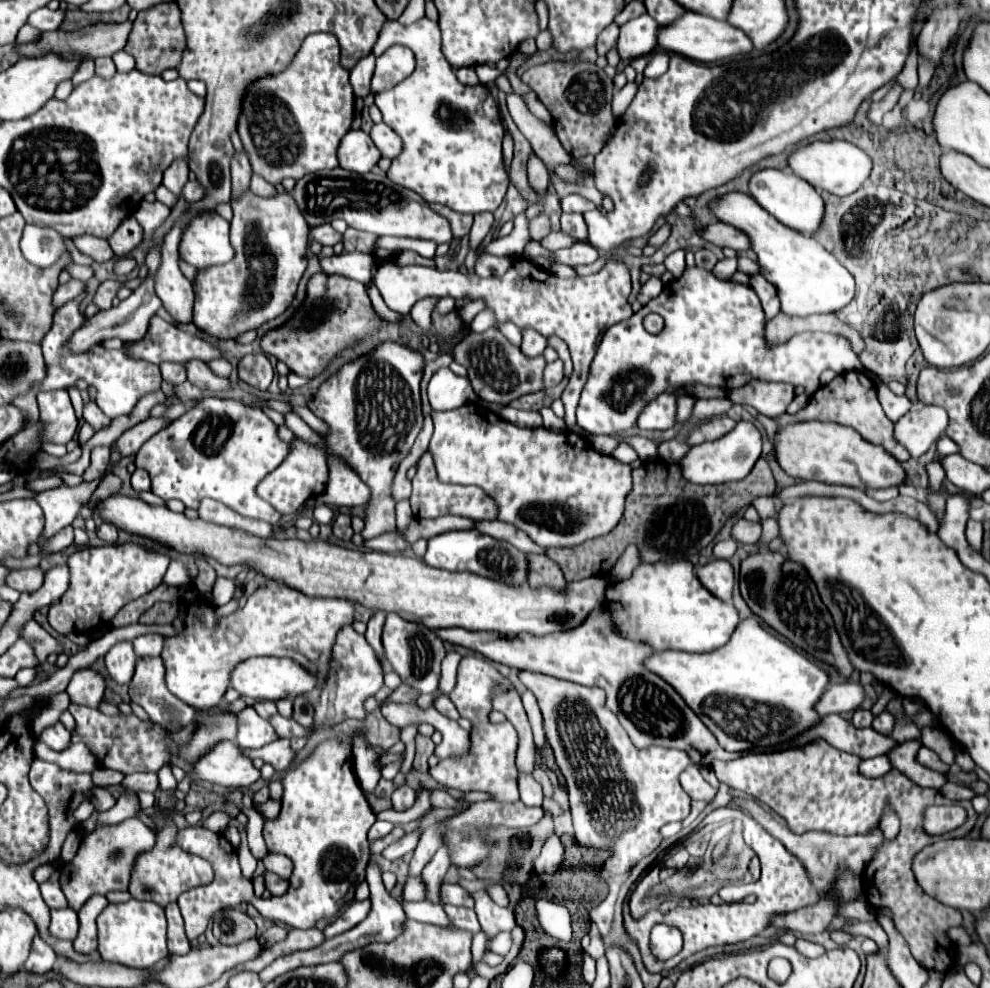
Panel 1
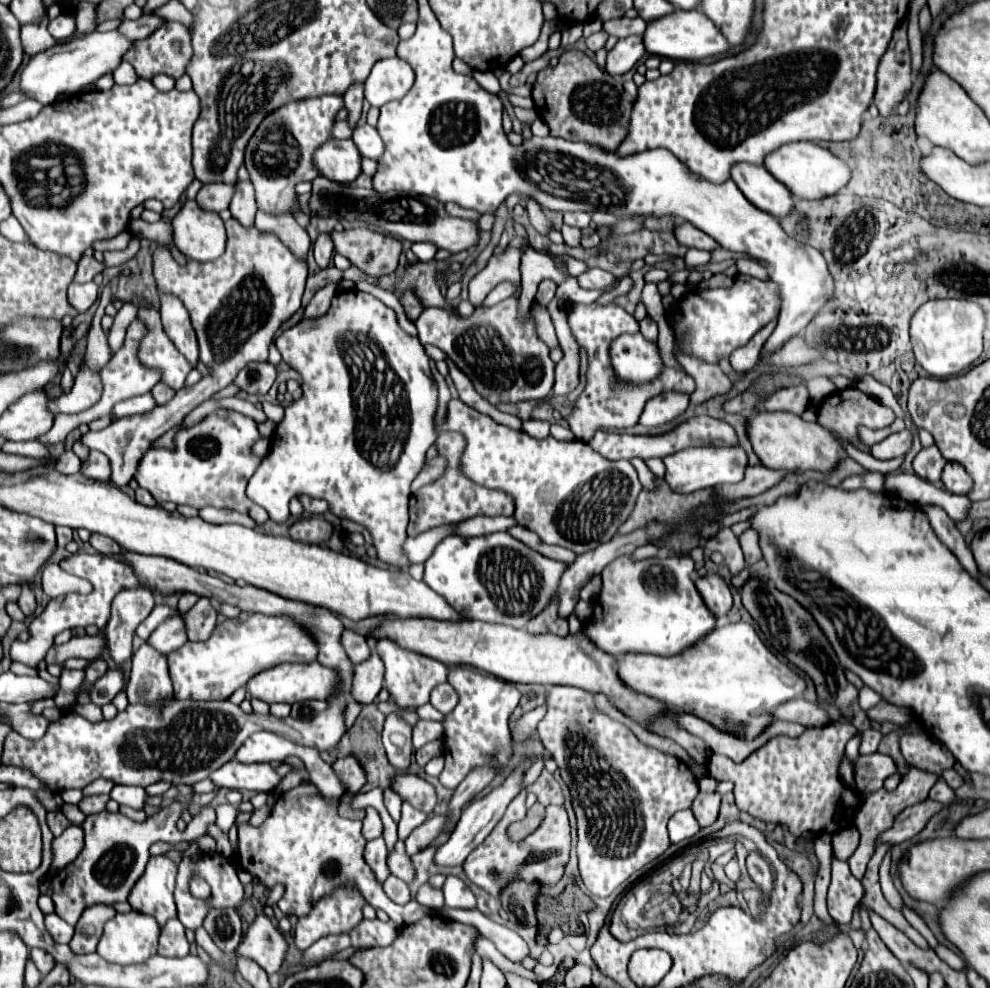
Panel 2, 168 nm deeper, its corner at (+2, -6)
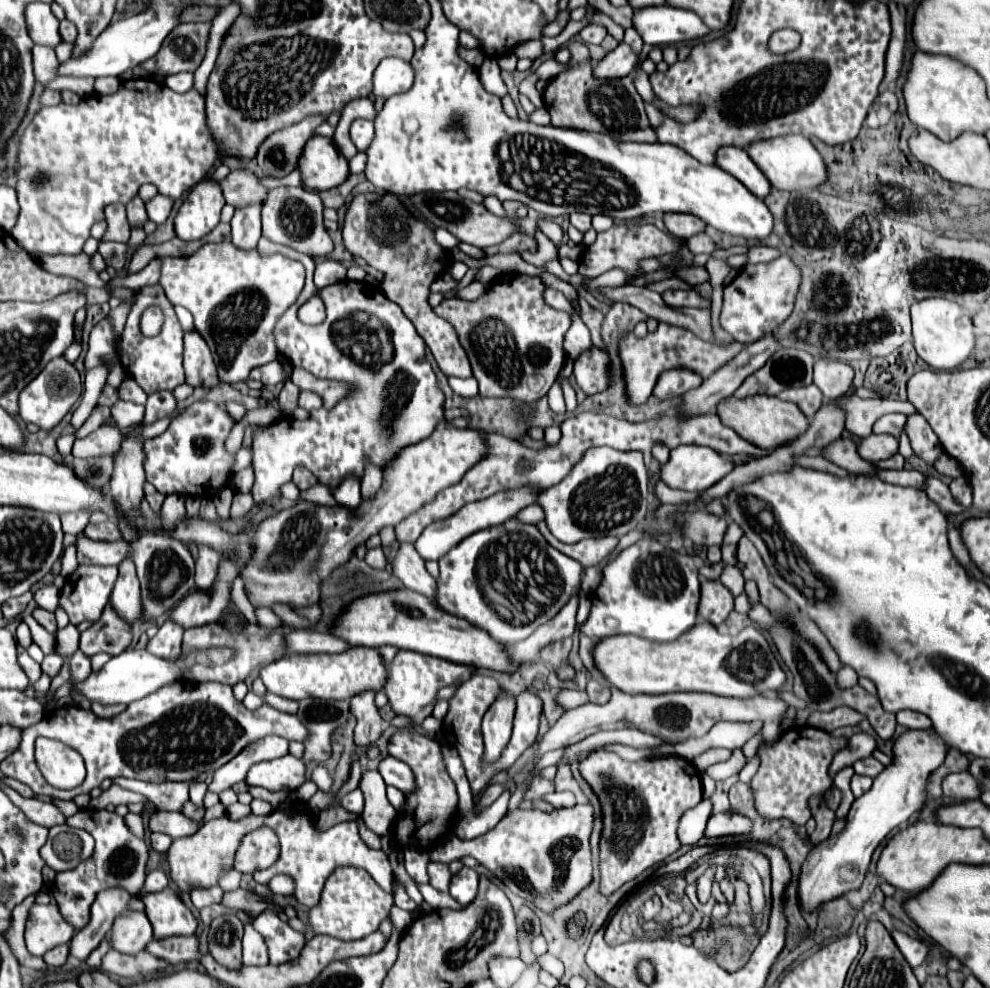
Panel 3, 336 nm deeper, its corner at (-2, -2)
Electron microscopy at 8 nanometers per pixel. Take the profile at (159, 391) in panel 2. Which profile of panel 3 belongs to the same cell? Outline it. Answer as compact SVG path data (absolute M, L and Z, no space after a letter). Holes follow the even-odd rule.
M159 391L159 393L155 393L155 395L151 395L151 397L147 399L143 423L149 425L149 423L153 423L153 421L157 421L157 419L169 417L175 409L177 409L175 397L173 397L169 391Z

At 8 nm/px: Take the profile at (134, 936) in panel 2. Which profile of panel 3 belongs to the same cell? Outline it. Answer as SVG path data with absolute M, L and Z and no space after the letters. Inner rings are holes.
M125 911L121 917L113 923L113 949L121 953L135 955L147 947L147 943L153 939L153 927L145 913L139 911Z

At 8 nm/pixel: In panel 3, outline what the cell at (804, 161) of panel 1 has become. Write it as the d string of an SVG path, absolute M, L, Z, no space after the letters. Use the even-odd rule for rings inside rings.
M781 135L773 139L763 139L759 143L749 143L745 147L747 155L753 159L753 163L767 175L771 187L781 191L803 191L813 189L827 181L827 173L823 167L823 159L817 153L817 149L811 145L811 141L803 135Z

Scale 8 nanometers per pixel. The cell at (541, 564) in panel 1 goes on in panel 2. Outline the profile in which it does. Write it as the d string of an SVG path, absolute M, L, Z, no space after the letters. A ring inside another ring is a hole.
M551 599L551 603L539 613L535 615L527 627L531 633L557 633L557 635L567 635L569 627L567 627L567 619L563 619L559 615L559 599Z

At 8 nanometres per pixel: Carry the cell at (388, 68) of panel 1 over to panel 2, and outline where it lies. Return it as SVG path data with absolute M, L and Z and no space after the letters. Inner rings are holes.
M401 57L377 61L365 81L365 99L373 107L381 107L393 99L401 99L413 87L413 69Z

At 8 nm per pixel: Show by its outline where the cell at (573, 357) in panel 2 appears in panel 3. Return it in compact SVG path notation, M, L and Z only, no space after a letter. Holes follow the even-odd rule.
M591 347L575 359L575 377L587 395L601 393L609 387L609 363L609 355L597 347Z

